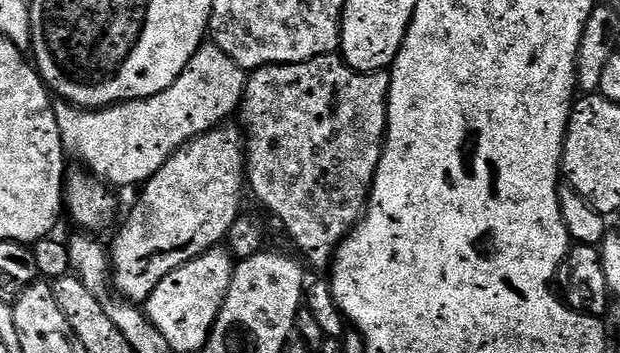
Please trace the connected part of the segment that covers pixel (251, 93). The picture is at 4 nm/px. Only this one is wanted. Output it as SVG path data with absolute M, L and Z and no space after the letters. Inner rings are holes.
M336 53L321 54L306 62L292 62L282 66L261 66L248 75L245 83L245 94L241 97L239 115L245 121L243 125L243 149L245 151L245 173L247 186L253 194L281 221L283 229L289 233L289 238L305 253L304 261L317 270L328 271L331 259L342 238L353 231L353 227L361 221L369 200L369 192L373 189L373 177L377 171L377 162L381 159L382 142L385 136L385 113L389 107L389 74L374 72L362 74L353 70Z

